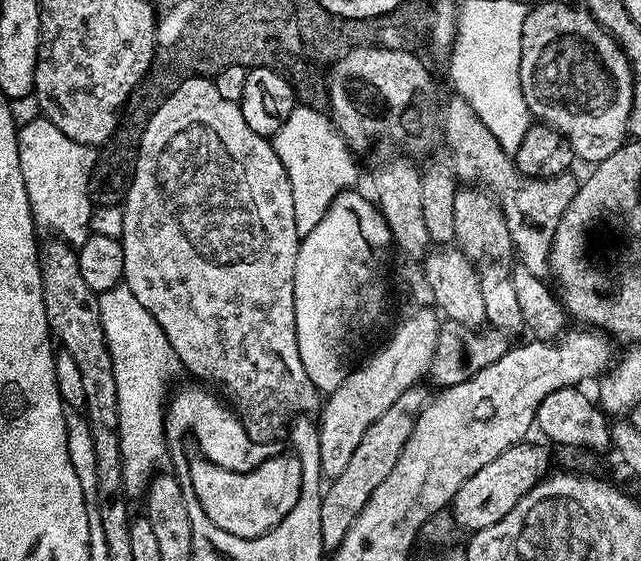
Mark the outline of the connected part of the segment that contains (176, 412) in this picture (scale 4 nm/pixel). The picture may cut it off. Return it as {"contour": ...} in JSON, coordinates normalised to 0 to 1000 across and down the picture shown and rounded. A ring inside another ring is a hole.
{"contour":[[[318,688],[306,690],[312,692],[287,692],[276,706],[273,701],[267,708],[259,727],[261,768],[275,777],[306,777],[306,791],[312,797],[310,811],[317,818],[348,834],[385,836],[390,827],[387,806],[374,786],[382,783],[384,765],[373,740],[342,704],[337,708],[334,701],[323,699],[331,695]]]}

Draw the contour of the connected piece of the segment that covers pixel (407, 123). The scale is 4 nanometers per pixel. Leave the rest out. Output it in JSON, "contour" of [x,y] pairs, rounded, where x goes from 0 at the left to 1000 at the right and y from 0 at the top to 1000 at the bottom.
{"contour":[[[548,86],[537,100],[527,103],[510,123],[512,143],[509,135],[509,193],[515,201],[515,212],[524,223],[530,241],[543,253],[543,262],[554,267],[557,273],[568,271],[579,260],[585,250],[601,250],[605,257],[619,257],[619,266],[629,267],[632,273],[640,271],[668,271],[680,255],[685,253],[686,242],[693,248],[693,257],[699,262],[696,273],[697,283],[702,287],[705,303],[710,308],[713,323],[722,324],[730,332],[754,332],[766,348],[774,351],[774,362],[780,365],[780,373],[786,376],[789,389],[789,403],[796,410],[796,424],[799,426],[799,439],[802,444],[803,458],[821,474],[821,481],[827,481],[827,488],[839,488],[841,492],[853,494],[856,490],[855,462],[858,460],[858,446],[864,431],[866,412],[871,410],[871,396],[877,389],[877,381],[883,381],[883,371],[889,367],[889,360],[899,346],[902,333],[900,316],[892,316],[891,305],[878,307],[875,314],[860,314],[850,321],[835,321],[832,314],[816,314],[814,308],[805,299],[805,287],[789,267],[783,267],[783,260],[777,260],[777,246],[771,246],[771,239],[764,239],[764,232],[758,232],[758,225],[743,203],[739,196],[727,184],[718,171],[705,168],[700,169],[699,185],[693,185],[686,193],[686,185],[680,180],[680,143],[674,137],[674,128],[647,100],[641,89],[624,87],[602,87],[602,86]]]}

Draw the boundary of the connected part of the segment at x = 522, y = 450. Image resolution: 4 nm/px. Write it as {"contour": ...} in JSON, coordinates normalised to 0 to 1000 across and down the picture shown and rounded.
{"contour":[[[813,788],[796,795],[796,802],[777,809],[771,824],[752,831],[752,838],[739,845],[739,852],[733,852],[721,865],[721,873],[715,873],[702,900],[702,918],[713,943],[725,941],[725,950],[735,952],[758,945],[758,938],[771,938],[771,930],[789,923],[789,916],[796,916],[796,909],[808,902],[811,889],[839,857],[856,847],[855,806],[847,799],[850,793],[824,790]]]}

